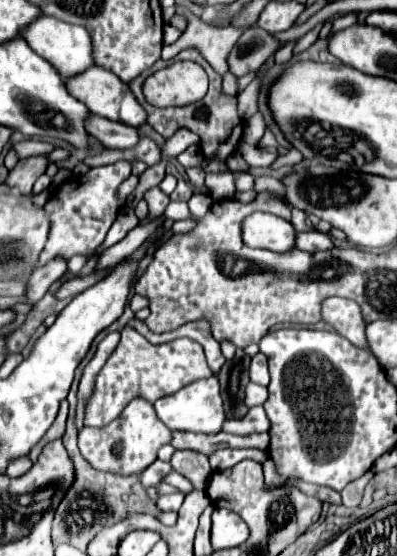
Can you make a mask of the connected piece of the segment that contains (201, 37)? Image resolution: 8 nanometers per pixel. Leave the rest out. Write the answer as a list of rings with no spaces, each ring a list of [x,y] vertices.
[[[191,17],[189,25],[181,33],[181,37],[171,45],[163,45],[161,57],[169,61],[171,57],[175,57],[181,51],[181,45],[193,45],[213,65],[213,69],[219,75],[223,75],[223,73],[229,71],[227,69],[229,49],[235,45],[235,41],[239,39],[241,33],[243,33],[241,29],[233,29],[231,25],[215,29],[213,25],[207,25],[205,21],[201,21],[197,17]]]

